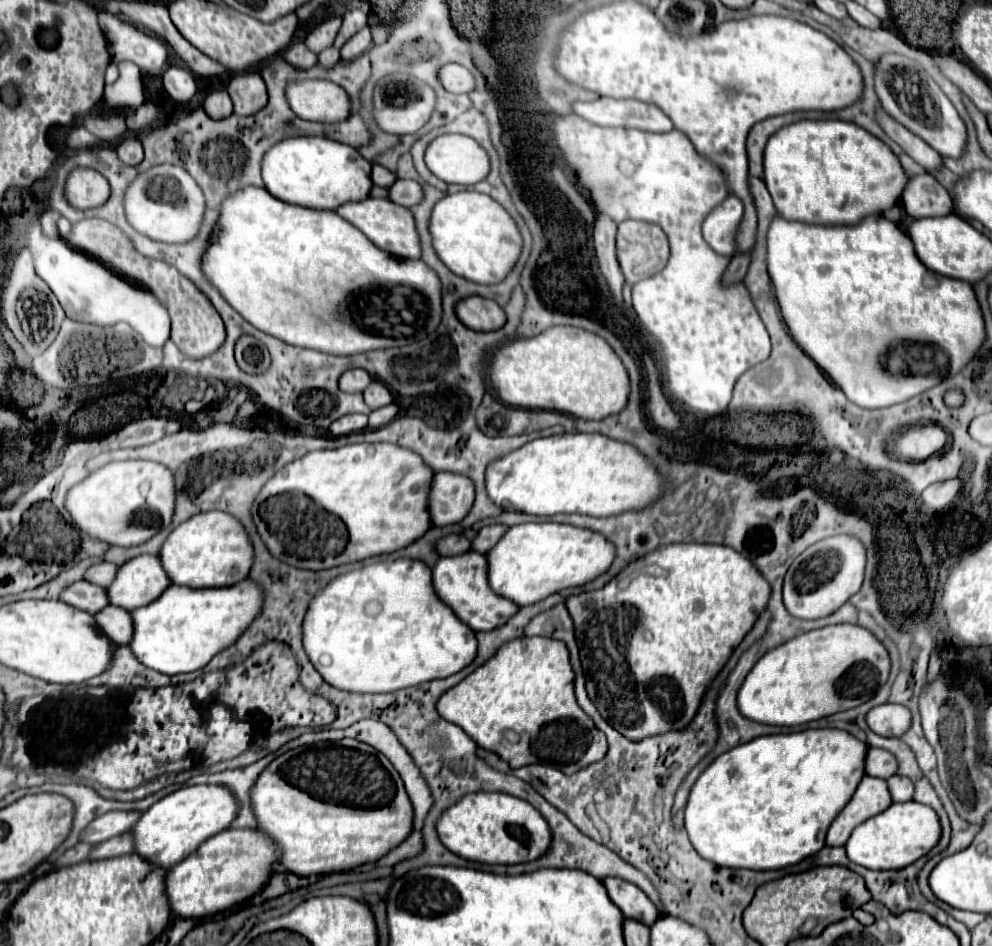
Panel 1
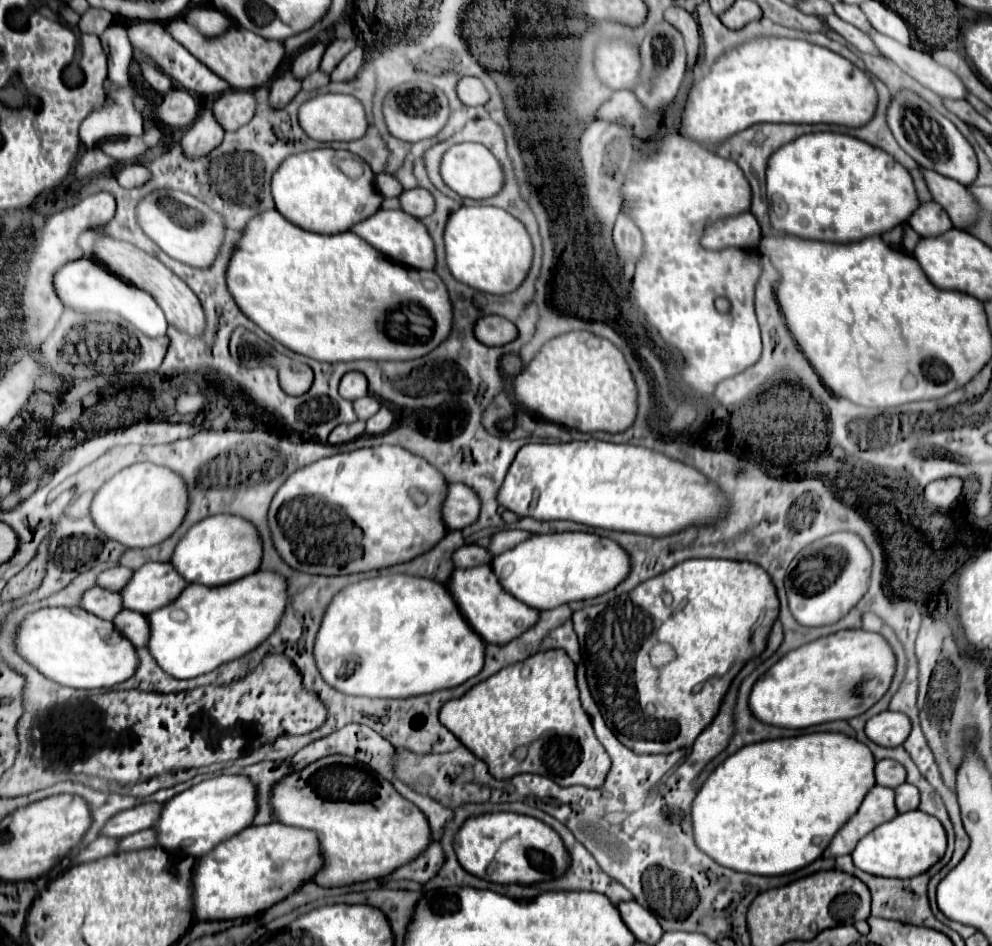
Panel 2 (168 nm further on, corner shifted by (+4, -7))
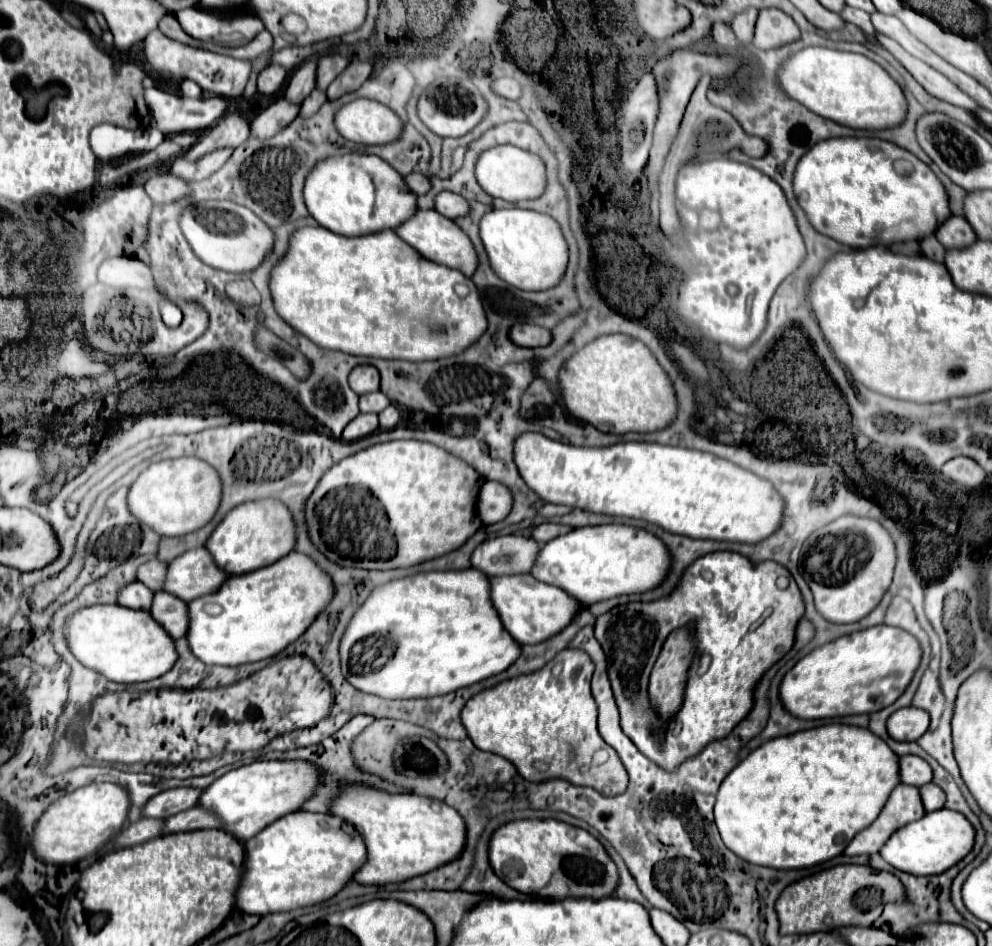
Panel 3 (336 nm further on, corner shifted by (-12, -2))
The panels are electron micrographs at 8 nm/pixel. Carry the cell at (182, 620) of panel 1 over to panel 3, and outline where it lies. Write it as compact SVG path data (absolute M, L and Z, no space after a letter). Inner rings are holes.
M290 552L256 572L230 576L218 592L192 600L188 604L190 648L202 662L218 666L272 658L308 630L308 624L326 610L334 594L332 578L310 556Z

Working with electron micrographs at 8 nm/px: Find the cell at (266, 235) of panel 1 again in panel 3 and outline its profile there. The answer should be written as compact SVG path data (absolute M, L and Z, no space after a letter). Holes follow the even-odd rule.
M304 226L292 234L284 260L272 270L270 288L278 314L292 324L292 328L320 348L340 350L354 356L394 358L408 362L448 358L462 354L488 328L480 292L472 280L458 270L426 260L412 246L404 244L404 240L400 240L400 236L392 230L346 238L320 226ZM456 284L466 284L470 288L466 298L460 298L454 292Z

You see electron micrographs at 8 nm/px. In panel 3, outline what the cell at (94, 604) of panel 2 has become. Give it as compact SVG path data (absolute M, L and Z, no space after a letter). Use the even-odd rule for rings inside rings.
M132 582L120 590L118 604L128 606L132 610L150 610L152 598L154 598L154 592L150 588L146 588L140 582Z

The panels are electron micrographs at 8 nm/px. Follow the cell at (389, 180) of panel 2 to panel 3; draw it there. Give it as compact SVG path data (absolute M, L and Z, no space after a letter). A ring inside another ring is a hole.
M408 174L406 178L406 184L408 184L408 188L414 192L414 194L426 194L430 188L432 188L432 184L430 184L430 178L428 176L424 176L424 174Z

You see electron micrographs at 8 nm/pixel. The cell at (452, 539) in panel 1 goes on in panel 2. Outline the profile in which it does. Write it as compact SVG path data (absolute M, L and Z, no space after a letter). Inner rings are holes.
M462 545L460 549L456 549L456 553L452 553L452 561L454 561L454 567L466 569L466 567L476 567L476 565L482 565L482 563L490 563L492 555L484 547Z

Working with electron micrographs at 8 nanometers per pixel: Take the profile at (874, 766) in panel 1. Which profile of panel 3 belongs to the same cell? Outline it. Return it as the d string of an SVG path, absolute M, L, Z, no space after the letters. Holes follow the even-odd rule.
M902 756L900 758L900 778L910 786L924 786L932 782L932 768L920 756Z

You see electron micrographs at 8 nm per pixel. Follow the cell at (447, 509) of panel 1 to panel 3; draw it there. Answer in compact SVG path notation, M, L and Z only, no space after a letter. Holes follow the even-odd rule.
M484 482L478 496L478 514L484 524L502 522L512 510L512 492L500 482Z

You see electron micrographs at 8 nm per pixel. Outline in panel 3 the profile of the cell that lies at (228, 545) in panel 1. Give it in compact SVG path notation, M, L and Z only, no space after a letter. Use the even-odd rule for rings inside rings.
M262 498L262 500L254 500L254 502L244 502L244 504L236 506L234 510L230 510L228 516L212 532L210 540L206 542L206 548L214 556L214 562L224 572L228 572L228 574L246 574L246 572L252 572L252 570L274 564L282 556L292 552L294 544L296 544L296 528L294 528L292 512L288 510L288 506L280 504L280 500L276 500L276 498Z

